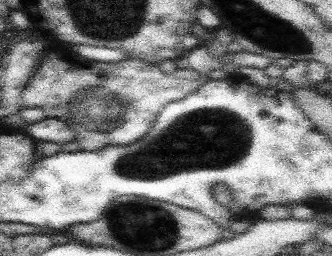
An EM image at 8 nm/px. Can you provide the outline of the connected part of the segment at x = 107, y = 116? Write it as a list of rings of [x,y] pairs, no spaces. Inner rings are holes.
[[[53,43],[38,59],[37,69],[29,78],[20,97],[20,106],[41,107],[47,118],[56,117],[68,122],[76,130],[76,141],[81,143],[81,149],[93,151],[103,149],[108,145],[129,145],[140,140],[153,126],[157,116],[165,105],[184,98],[196,90],[207,80],[197,69],[177,68],[166,74],[161,71],[159,64],[147,63],[142,59],[127,58],[117,62],[87,61],[69,47]]]

